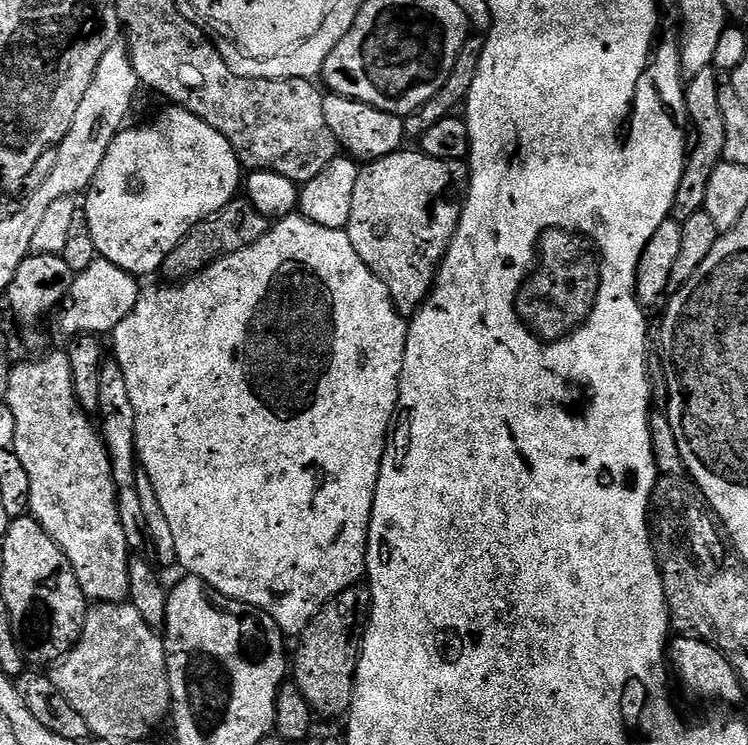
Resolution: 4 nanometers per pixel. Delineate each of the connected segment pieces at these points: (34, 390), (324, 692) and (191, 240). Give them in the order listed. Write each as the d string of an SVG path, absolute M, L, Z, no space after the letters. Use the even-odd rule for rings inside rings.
M67 351L52 352L29 364L17 363L12 369L10 386L7 387L4 400L14 416L15 442L12 449L18 454L30 479L29 513L66 554L78 584L82 586L83 594L89 601L98 604L127 601L130 553L126 533L122 531L122 522L118 518L112 463L103 436L75 397Z
M357 582L351 588L342 590L334 598L330 598L330 602L326 602L326 606L322 606L322 610L314 617L311 622L306 626L306 630L301 632L298 637L300 645L296 648L296 656L294 652L294 659L290 664L290 672L294 677L294 682L302 690L302 694L306 698L306 702L312 707L313 713L317 717L325 716L328 720L336 720L339 718L347 717L348 711L352 708L352 695L354 694L354 686L356 685L356 667L360 661L360 646L364 639L364 630L368 627L368 617L372 614L372 589L365 586L363 583Z
M247 198L231 200L222 211L208 216L189 230L186 238L182 238L182 242L178 242L178 246L174 246L174 250L170 250L170 254L166 254L159 275L165 276L168 279L165 281L169 285L189 280L190 277L206 270L223 256L238 254L238 250L246 250L246 246L258 242L258 238L265 236L269 230L268 217L257 212L255 206Z

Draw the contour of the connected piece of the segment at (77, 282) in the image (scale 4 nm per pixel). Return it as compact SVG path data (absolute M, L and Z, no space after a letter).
M97 258L86 266L86 270L75 273L62 307L55 313L56 328L65 338L77 336L96 336L110 334L134 310L138 302L142 284L137 277L132 276L122 266L114 266L114 262Z

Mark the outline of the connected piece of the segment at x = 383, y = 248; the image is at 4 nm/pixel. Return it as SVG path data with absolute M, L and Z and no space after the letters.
M401 150L390 154L386 158L367 161L361 167L358 174L358 183L354 185L354 202L350 202L350 222L346 229L350 242L354 242L354 250L358 250L358 258L362 258L362 262L366 262L366 266L370 266L373 274L384 283L390 298L396 303L397 312L401 314L415 313L416 309L428 299L432 286L436 282L436 274L440 267L440 262L448 253L448 248L452 245L452 238L456 235L456 228L460 225L462 197L466 192L465 185L470 179L469 169L459 160L439 160L438 158L430 158L425 152L419 150L408 151Z

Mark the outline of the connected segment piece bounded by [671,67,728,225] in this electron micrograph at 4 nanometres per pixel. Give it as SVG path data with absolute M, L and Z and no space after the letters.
M707 68L699 74L694 74L684 84L684 105L688 111L687 123L692 123L692 132L696 135L690 144L690 151L684 161L684 173L678 182L678 194L674 194L672 203L671 219L677 223L684 224L686 218L694 218L704 210L706 202L706 190L710 186L710 178L714 175L714 170L722 162L720 155L725 155L728 147L728 135L724 125L726 109L720 105L720 80L715 68Z

